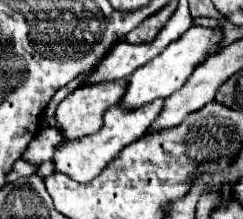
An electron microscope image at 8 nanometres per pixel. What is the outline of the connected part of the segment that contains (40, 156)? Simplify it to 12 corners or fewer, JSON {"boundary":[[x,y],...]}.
{"boundary":[[53,127],[41,129],[23,157],[31,163],[49,161],[55,145],[65,141]]}

